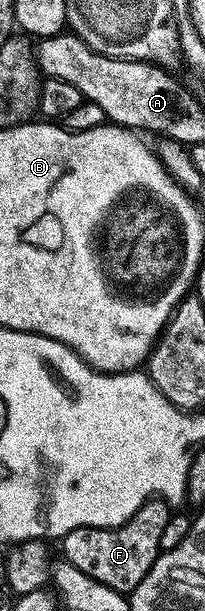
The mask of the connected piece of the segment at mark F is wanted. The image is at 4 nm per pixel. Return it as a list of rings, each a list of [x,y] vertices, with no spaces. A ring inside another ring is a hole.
[[[154,498],[124,528],[75,530],[64,538],[64,559],[71,566],[75,566],[75,570],[83,570],[83,574],[95,578],[95,582],[103,582],[103,586],[111,586],[111,590],[116,592],[131,594],[141,585],[143,578],[151,574],[155,562],[161,556],[163,530],[167,530],[170,515],[170,505],[164,499]]]

